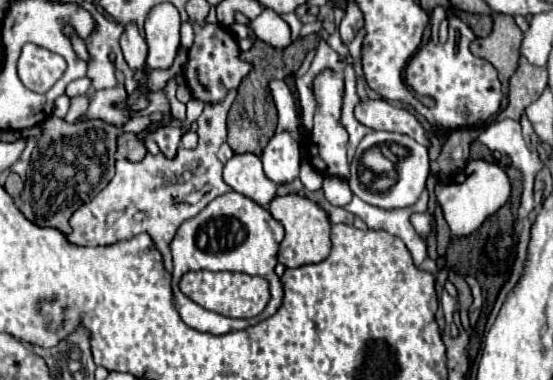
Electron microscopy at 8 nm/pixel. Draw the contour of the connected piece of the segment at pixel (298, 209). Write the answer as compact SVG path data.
M299 193L277 195L269 203L269 211L285 227L285 239L281 241L281 247L279 247L279 263L283 263L285 267L301 267L307 263L319 263L329 255L331 223L325 209L317 201L307 199L305 195L299 195Z

